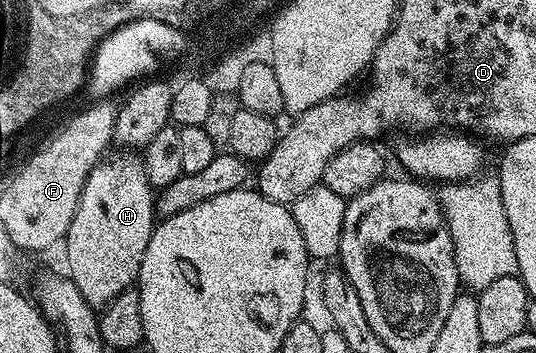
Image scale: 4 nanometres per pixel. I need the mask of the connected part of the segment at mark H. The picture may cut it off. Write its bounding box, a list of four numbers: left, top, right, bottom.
[63,152,155,308]

